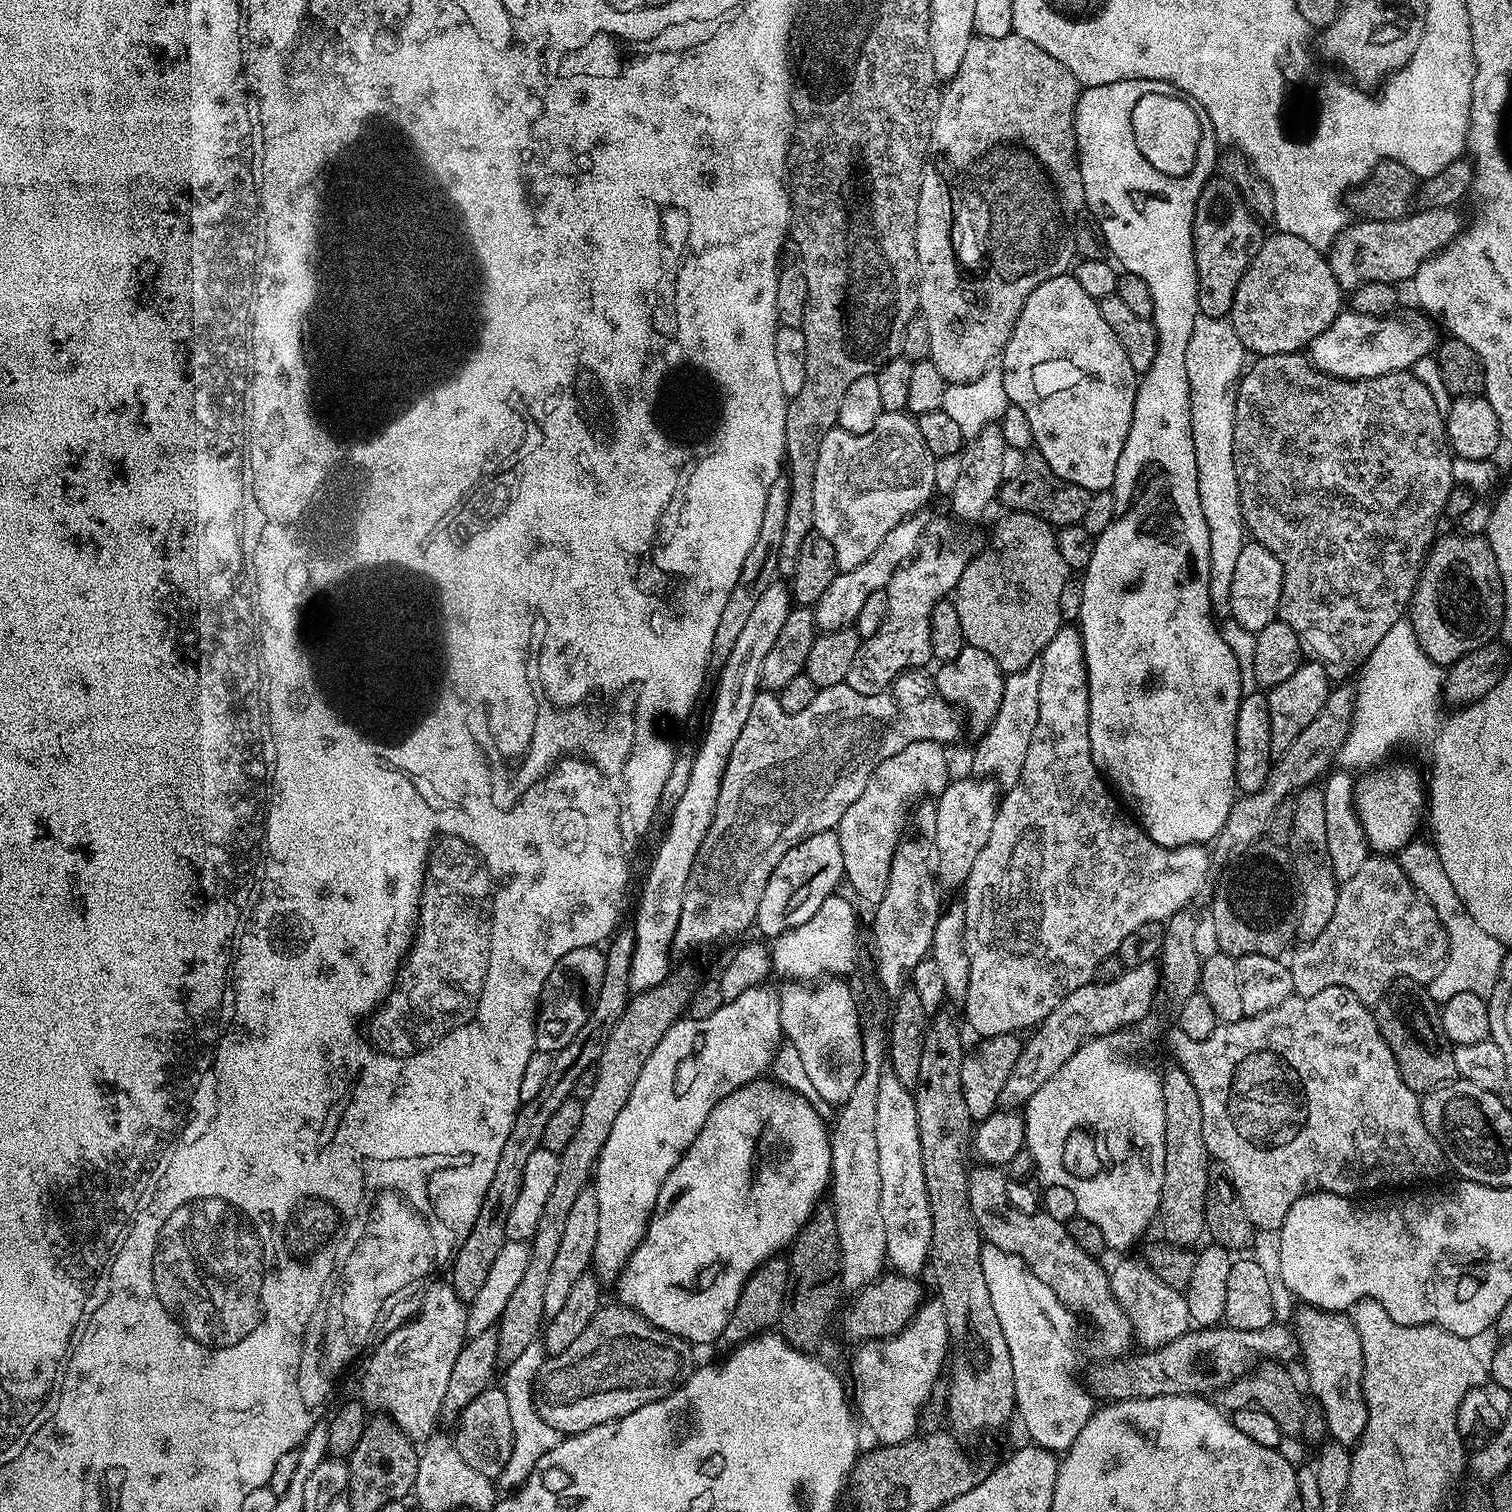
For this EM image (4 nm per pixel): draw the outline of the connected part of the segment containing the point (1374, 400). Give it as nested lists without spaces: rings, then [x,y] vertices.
[[[1287,352],[1286,354],[1270,354],[1262,356],[1251,361],[1250,367],[1242,376],[1242,450],[1234,453],[1234,462],[1236,463],[1236,477],[1238,478],[1238,490],[1240,491],[1240,509],[1242,510],[1242,518],[1244,519],[1244,527],[1247,535],[1253,541],[1262,546],[1266,546],[1266,550],[1270,550],[1270,554],[1274,554],[1274,558],[1278,558],[1278,562],[1282,562],[1282,594],[1280,595],[1279,619],[1285,620],[1290,626],[1290,630],[1294,630],[1294,634],[1298,634],[1298,638],[1313,652],[1315,659],[1319,663],[1330,669],[1331,675],[1344,676],[1347,672],[1355,673],[1357,669],[1363,665],[1364,661],[1378,646],[1382,638],[1389,633],[1390,628],[1407,613],[1409,604],[1412,603],[1412,591],[1416,589],[1416,579],[1420,576],[1420,569],[1424,562],[1424,557],[1428,555],[1430,545],[1437,539],[1436,523],[1442,520],[1444,516],[1444,507],[1446,506],[1446,498],[1452,492],[1454,481],[1452,479],[1452,460],[1454,453],[1449,445],[1446,435],[1446,424],[1442,419],[1442,408],[1436,405],[1436,400],[1432,397],[1432,392],[1419,380],[1418,377],[1412,376],[1411,371],[1407,372],[1391,372],[1385,376],[1378,378],[1366,378],[1365,380],[1340,380],[1337,376],[1327,376],[1325,372],[1312,367],[1312,361],[1307,355],[1300,352]]]

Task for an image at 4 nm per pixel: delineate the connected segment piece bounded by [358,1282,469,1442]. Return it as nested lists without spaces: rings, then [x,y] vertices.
[[[451,1283],[431,1284],[420,1300],[416,1317],[394,1329],[376,1349],[371,1349],[372,1357],[364,1368],[358,1393],[373,1413],[388,1416],[414,1442],[428,1440],[437,1431],[450,1373],[469,1336],[466,1301],[458,1298]]]

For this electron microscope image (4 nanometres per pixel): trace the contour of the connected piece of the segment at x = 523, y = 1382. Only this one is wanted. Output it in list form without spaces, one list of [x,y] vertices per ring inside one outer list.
[[[537,1342],[526,1346],[526,1350],[514,1362],[503,1369],[504,1381],[502,1387],[506,1394],[506,1402],[510,1402],[510,1422],[512,1423],[512,1453],[510,1462],[502,1470],[498,1478],[498,1484],[501,1489],[515,1490],[528,1479],[531,1472],[535,1472],[541,1458],[554,1446],[559,1444],[561,1433],[555,1432],[547,1422],[538,1414],[536,1402],[534,1399],[534,1381],[538,1370],[546,1359],[543,1343]]]

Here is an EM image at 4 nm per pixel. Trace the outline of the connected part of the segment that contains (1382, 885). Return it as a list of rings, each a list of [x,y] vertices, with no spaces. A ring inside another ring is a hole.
[[[1370,854],[1366,862],[1362,862],[1358,874],[1354,874],[1350,882],[1339,885],[1339,889],[1338,902],[1330,922],[1326,922],[1326,930],[1300,946],[1304,948],[1297,947],[1291,953],[1295,995],[1309,997],[1318,994],[1318,990],[1342,986],[1362,1003],[1374,1006],[1401,978],[1427,985],[1439,974],[1444,967],[1444,959],[1448,957],[1448,935],[1442,922],[1438,922],[1438,914],[1434,914],[1434,906],[1430,906],[1410,878],[1406,878],[1399,859],[1388,854]]]

